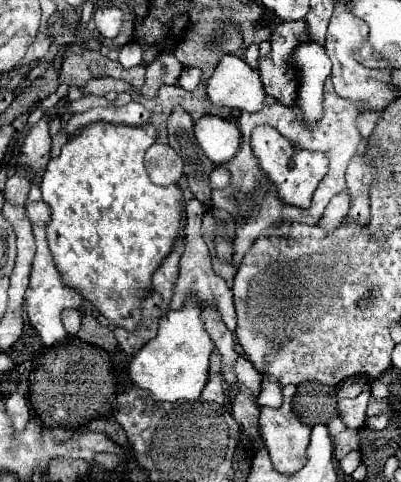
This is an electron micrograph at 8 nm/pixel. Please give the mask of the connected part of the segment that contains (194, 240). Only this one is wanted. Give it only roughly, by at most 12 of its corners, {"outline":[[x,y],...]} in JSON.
{"outline":[[203,205],[185,207],[185,253],[173,285],[171,309],[187,291],[219,311],[235,331],[233,295],[211,269],[201,237]]}

